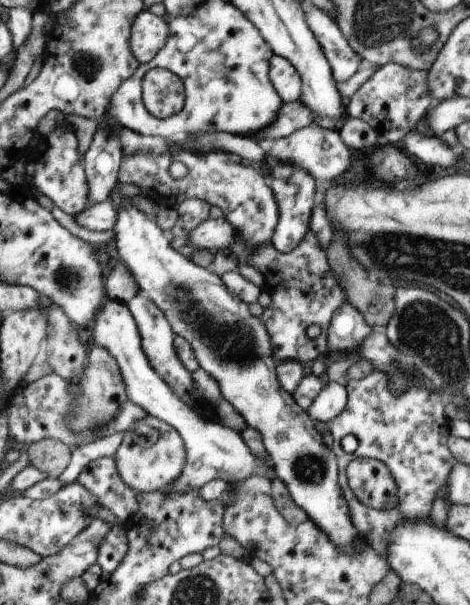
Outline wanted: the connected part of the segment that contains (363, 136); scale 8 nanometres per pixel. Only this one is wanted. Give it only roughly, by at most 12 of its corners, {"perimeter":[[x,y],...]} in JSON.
{"perimeter":[[345,118],[337,129],[353,151],[382,142],[378,132],[359,118]]}

